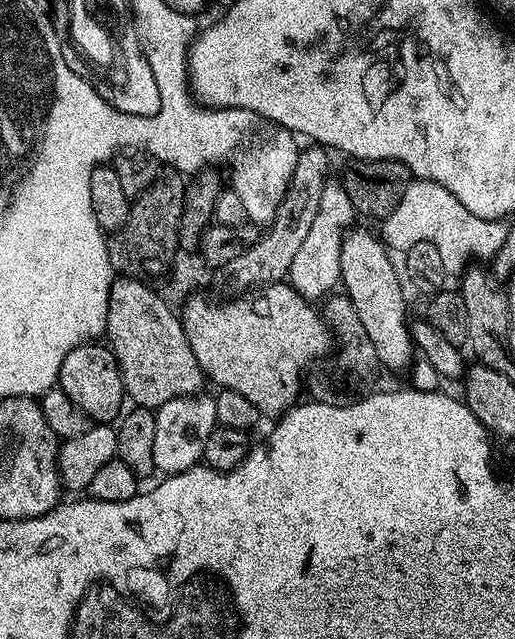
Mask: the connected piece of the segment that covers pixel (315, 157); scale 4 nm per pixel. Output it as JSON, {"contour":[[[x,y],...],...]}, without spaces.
{"contour":[[[311,144],[300,149],[297,156],[297,168],[291,178],[291,188],[283,205],[279,207],[277,216],[262,231],[255,244],[243,252],[241,256],[230,260],[229,264],[221,270],[222,276],[227,277],[231,286],[236,286],[236,291],[247,292],[252,288],[272,286],[275,282],[282,282],[290,275],[293,268],[293,256],[297,256],[297,248],[305,240],[313,220],[317,220],[317,207],[321,205],[321,192],[329,181],[327,169],[331,166],[332,155],[324,147]]]}

